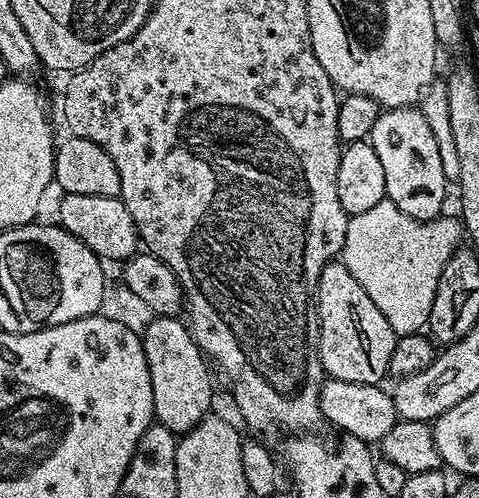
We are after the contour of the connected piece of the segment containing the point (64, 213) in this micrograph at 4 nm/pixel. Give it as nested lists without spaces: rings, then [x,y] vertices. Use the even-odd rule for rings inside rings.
[[[65,193],[58,206],[57,221],[70,234],[74,234],[101,261],[123,262],[136,255],[142,241],[130,210],[126,210],[119,196],[91,196],[90,194]]]

